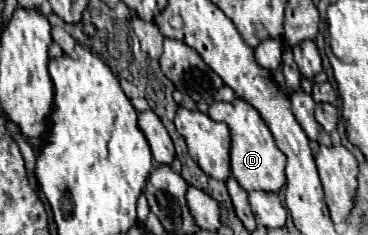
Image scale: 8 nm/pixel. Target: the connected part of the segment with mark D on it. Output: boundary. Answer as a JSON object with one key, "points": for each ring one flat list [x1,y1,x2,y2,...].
{"points":[[235,98,233,102,215,102,209,106,209,118,225,122,231,130,231,174,247,190,279,192,285,184,285,154,277,148,275,138,259,112,245,100]]}

